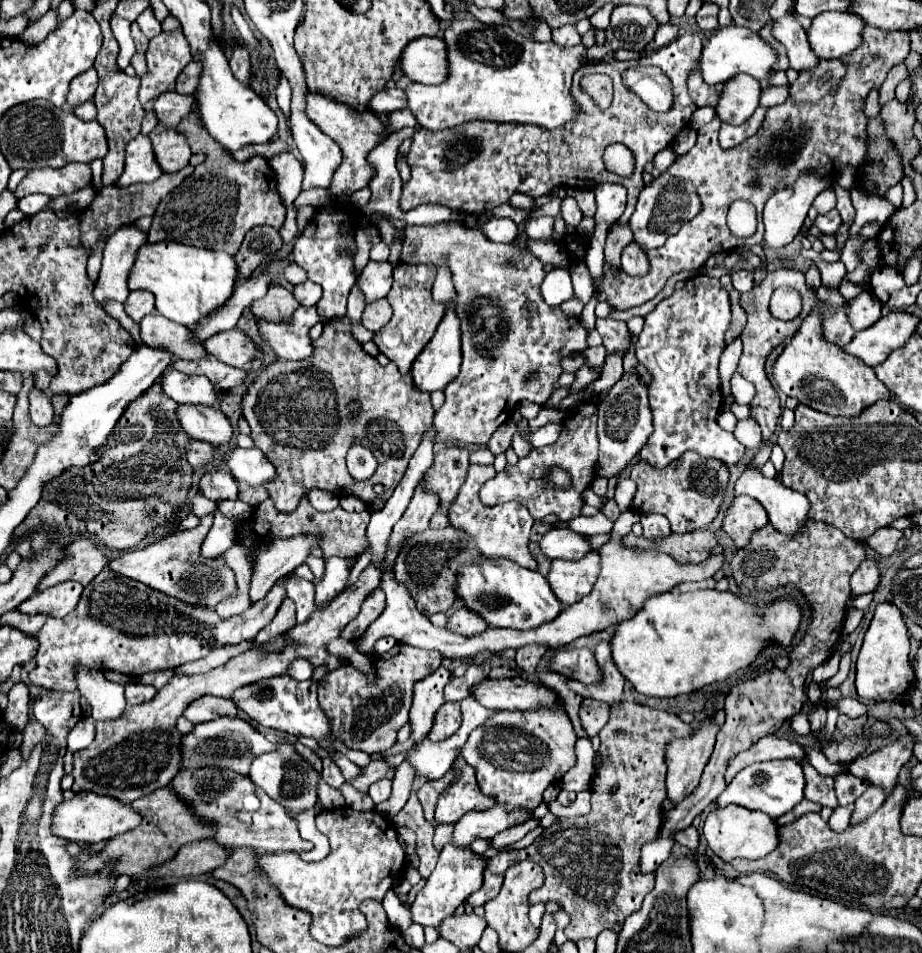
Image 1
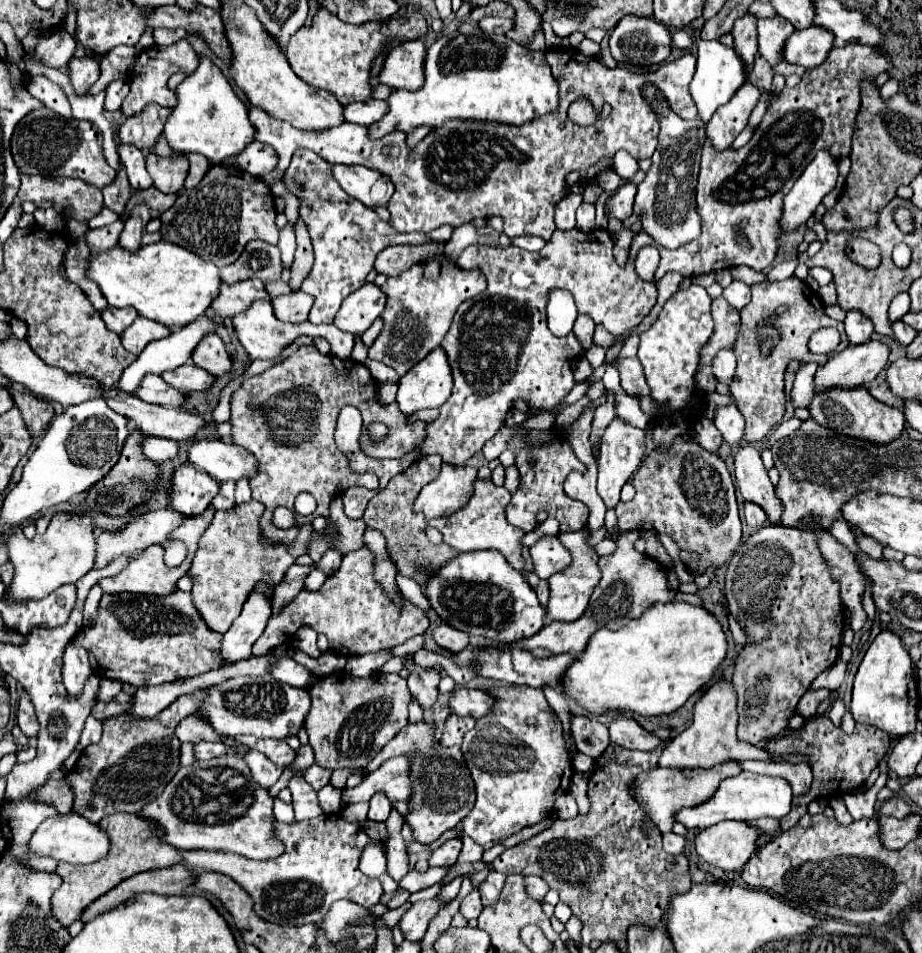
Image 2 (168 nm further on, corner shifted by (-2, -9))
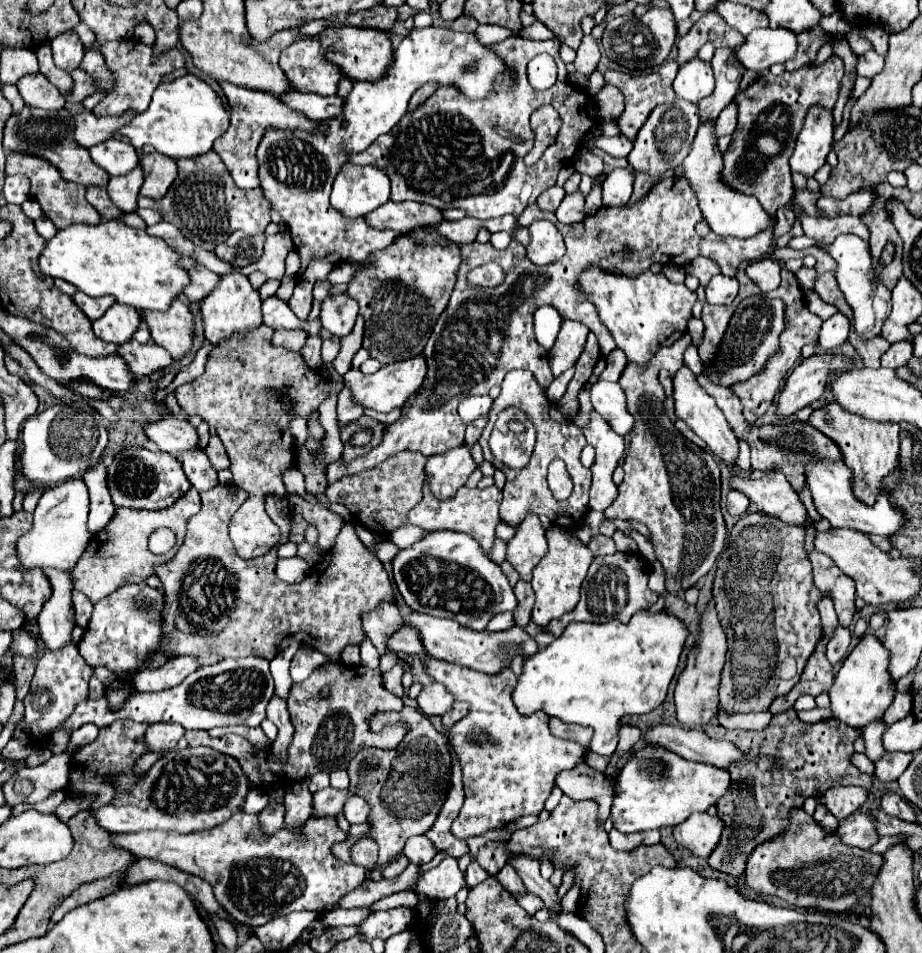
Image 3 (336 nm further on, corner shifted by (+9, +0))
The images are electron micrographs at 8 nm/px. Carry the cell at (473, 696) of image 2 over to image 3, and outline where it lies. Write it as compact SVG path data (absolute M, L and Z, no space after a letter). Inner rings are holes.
M434 682L434 684L430 684L430 686L420 690L416 702L418 702L420 712L430 718L430 716L446 714L452 708L454 698L452 698L452 694L446 692L446 688L442 684Z

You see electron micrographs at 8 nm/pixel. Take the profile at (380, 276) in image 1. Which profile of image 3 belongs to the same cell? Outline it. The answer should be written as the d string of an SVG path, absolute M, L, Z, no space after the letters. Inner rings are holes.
M340 294L334 298L326 298L322 302L320 320L322 320L322 326L330 334L342 338L342 336L352 332L356 314L358 314L358 302L348 298L346 294Z

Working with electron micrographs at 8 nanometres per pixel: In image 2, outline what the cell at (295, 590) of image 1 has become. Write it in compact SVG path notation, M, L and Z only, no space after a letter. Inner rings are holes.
M303 625L303 629L299 629L295 633L295 645L305 651L307 655L311 657L319 657L319 649L317 649L317 633L309 627L309 625Z

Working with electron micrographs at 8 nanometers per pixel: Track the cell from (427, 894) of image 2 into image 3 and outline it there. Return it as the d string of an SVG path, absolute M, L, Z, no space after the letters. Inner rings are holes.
M336 907L326 912L318 919L324 924L326 928L350 926L359 925L372 913L373 912L370 907L353 909L343 909Z

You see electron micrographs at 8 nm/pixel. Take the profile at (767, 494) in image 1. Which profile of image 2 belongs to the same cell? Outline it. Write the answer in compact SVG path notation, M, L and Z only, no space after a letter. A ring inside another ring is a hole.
M741 445L735 451L735 479L745 501L757 503L771 523L779 523L783 517L783 505L775 495L775 487L769 481L761 455L751 445Z

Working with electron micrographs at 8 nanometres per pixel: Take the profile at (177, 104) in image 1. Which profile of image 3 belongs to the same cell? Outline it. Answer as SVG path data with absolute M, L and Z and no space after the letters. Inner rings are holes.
M82 110L78 114L72 114L74 120L74 140L84 146L90 148L98 142L104 142L108 138L112 138L118 128L122 128L124 124L128 124L132 120L132 112L124 114L124 116L108 116L108 118L96 118L92 112Z

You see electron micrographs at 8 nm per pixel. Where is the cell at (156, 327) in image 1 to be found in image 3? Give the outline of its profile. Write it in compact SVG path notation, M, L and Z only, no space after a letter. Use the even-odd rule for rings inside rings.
M112 304L106 314L92 322L92 330L98 338L104 342L122 344L132 338L132 334L138 330L138 324L142 322L136 308L126 308L124 304Z

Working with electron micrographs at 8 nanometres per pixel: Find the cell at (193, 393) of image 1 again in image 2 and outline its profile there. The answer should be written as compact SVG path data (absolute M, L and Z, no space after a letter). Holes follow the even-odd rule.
M147 375L135 395L147 403L157 403L163 407L183 407L187 399L185 393L179 393L175 387L165 385L159 375Z

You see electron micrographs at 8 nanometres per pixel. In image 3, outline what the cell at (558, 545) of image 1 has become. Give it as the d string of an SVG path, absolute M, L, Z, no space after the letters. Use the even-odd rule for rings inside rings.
M530 514L526 516L518 526L512 540L506 542L506 560L514 566L514 570L520 574L520 580L530 582L532 568L538 564L538 560L546 554L546 536L544 528L538 516Z

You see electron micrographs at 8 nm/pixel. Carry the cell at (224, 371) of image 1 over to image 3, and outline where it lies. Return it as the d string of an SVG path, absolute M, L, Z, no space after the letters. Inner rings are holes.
M128 340L128 342L118 346L116 354L120 354L120 358L132 368L136 378L156 374L172 362L170 354L164 348L160 348L156 344L150 344L150 342L140 344L136 340Z

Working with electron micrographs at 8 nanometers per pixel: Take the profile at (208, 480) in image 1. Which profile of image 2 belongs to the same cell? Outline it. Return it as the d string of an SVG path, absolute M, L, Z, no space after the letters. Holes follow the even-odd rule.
M181 465L173 475L169 507L193 517L203 513L217 493L219 483L209 473L203 473L193 465Z

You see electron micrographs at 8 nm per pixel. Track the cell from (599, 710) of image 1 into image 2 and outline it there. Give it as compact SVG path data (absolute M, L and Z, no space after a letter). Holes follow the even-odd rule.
M577 715L571 721L571 731L577 741L577 749L593 759L597 759L609 745L609 729L593 717Z

